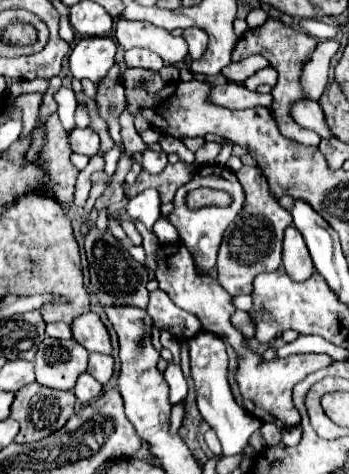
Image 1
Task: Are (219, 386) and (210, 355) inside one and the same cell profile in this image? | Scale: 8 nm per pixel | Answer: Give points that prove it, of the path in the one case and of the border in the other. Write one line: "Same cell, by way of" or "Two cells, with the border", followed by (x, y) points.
Same cell, by way of (213, 371)

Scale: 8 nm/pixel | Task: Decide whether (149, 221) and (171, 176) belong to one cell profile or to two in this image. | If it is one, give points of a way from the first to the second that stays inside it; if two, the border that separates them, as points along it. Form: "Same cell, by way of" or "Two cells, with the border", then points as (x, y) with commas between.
Two cells, with the border (129, 199), (133, 198), (133, 196), (137, 196), (137, 194), (140, 194), (145, 190), (148, 190), (149, 188), (152, 188), (159, 193), (162, 205)

